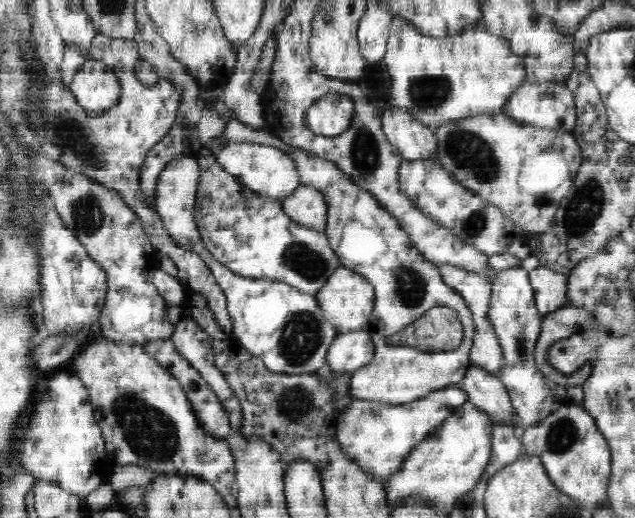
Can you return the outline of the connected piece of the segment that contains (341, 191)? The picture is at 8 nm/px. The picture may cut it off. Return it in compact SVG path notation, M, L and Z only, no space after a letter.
M294 147L292 159L297 165L301 185L310 185L322 192L328 213L325 233L329 245L342 266L361 274L375 290L375 307L372 319L366 328L375 345L372 361L351 373L350 392L352 397L364 401L381 401L390 405L410 403L435 390L450 385L459 385L466 376L469 355L474 339L474 319L463 297L454 292L442 280L441 271L436 263L427 261L410 240L410 236L400 227L399 221L389 210L381 207L380 202L368 189L354 185L349 174L334 161L313 157L308 150Z

